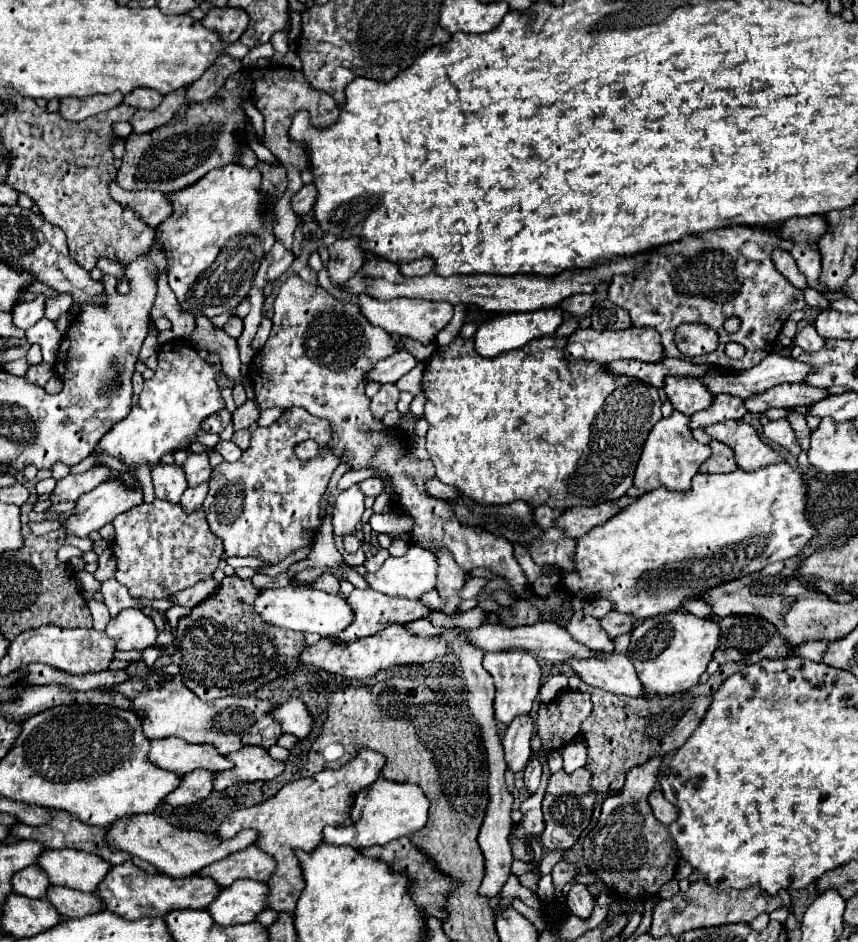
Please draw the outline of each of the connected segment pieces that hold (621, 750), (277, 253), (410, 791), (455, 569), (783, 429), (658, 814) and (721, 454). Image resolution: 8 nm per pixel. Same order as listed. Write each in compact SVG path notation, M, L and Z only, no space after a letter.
M726 663L710 675L706 683L698 683L686 693L676 693L674 697L664 699L642 699L628 695L614 695L604 689L590 689L594 709L580 725L580 741L588 749L586 769L592 773L590 787L596 793L618 793L624 787L626 773L632 767L644 765L648 759L666 757L676 751L684 741L692 735L700 717L704 717L710 705L710 693L718 689L718 685L732 673L740 671L742 663Z
M276 241L256 273L254 287L264 289L268 283L274 283L292 265L292 261L294 261L294 255L288 249L284 249L284 245L280 241Z
M376 779L370 787L364 787L352 805L352 825L348 827L326 826L323 842L328 845L348 845L354 849L364 849L372 845L384 845L392 839L406 837L422 829L428 821L428 799L422 789L412 783L394 783L388 779Z
M434 551L438 561L440 561L440 575L438 575L438 593L440 597L446 601L442 611L444 613L456 613L458 605L460 605L460 589L464 585L464 571L456 565L456 561L452 561L452 557L448 557L448 553L444 551Z
M778 419L778 421L770 421L764 425L764 437L782 445L792 457L798 457L800 453L800 445L794 437L794 431L790 427L790 423L786 419Z
M654 789L654 791L650 793L648 803L650 803L652 811L654 811L654 817L656 817L658 821L662 821L664 825L670 825L670 823L676 819L676 807L674 807L668 799L664 799L664 795L662 795L660 789Z
M710 441L710 449L712 457L702 463L700 473L732 473L738 469L734 453L728 447L724 447L720 441Z

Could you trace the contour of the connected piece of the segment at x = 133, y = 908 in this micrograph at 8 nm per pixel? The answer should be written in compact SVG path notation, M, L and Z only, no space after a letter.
M130 861L122 865L114 865L106 877L100 881L96 895L106 911L112 911L124 919L142 919L142 917L164 917L174 909L204 909L214 901L220 887L210 877L190 875L190 877L168 877L168 875L152 875Z

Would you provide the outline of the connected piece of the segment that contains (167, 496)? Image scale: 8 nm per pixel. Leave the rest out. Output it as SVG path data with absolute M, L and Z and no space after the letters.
M160 463L156 469L152 469L152 481L156 489L156 497L172 503L180 503L180 497L184 493L186 477L180 465L164 465Z

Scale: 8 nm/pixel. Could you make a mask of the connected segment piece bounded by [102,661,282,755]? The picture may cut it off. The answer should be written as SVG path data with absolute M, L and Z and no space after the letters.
M132 661L126 669L130 679L116 683L112 687L102 687L106 693L122 693L132 701L132 705L142 713L140 725L148 739L180 737L188 743L208 743L218 753L228 755L246 745L260 745L268 749L282 735L280 725L272 719L272 709L276 703L262 701L254 695L248 697L224 697L214 701L200 701L178 675L166 675L162 669L148 667L144 661Z

